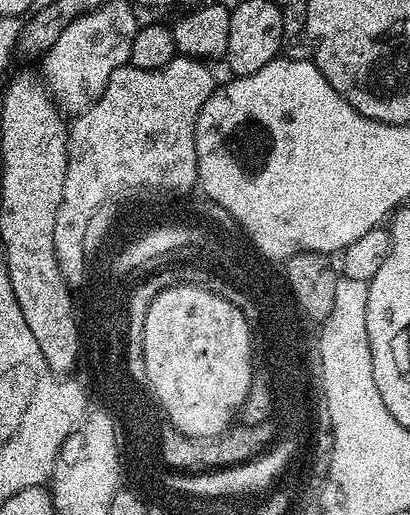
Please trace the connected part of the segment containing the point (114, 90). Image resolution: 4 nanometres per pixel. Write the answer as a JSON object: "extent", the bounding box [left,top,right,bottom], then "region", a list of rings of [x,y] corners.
{"extent":[56,56,218,280],"region":[[[177,56],[163,70],[143,70],[131,64],[118,68],[106,84],[102,96],[88,110],[75,115],[68,127],[68,181],[64,191],[59,221],[56,224],[56,244],[59,246],[64,271],[78,280],[84,249],[80,244],[88,241],[86,230],[90,212],[100,200],[113,191],[128,186],[128,182],[159,182],[164,186],[176,186],[176,194],[184,196],[198,182],[198,152],[196,151],[196,121],[202,104],[210,100],[218,79],[212,75],[207,61]]]}

